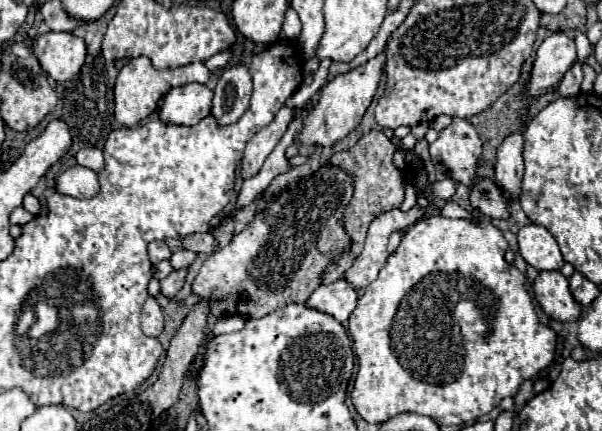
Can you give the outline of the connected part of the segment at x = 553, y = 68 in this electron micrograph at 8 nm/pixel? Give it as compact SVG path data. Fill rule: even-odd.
M564 32L550 34L536 50L530 80L526 84L528 96L538 98L548 88L556 86L574 62L576 62L574 40L568 38Z

